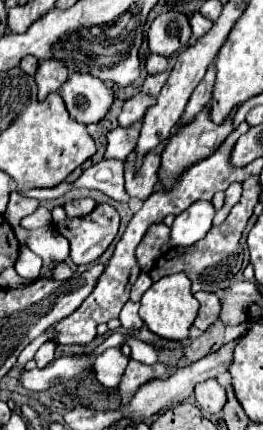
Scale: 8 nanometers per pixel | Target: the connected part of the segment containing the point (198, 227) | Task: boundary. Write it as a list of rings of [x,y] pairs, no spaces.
[[[196,201],[186,211],[182,211],[172,225],[172,245],[188,247],[200,241],[212,227],[216,209],[210,201]]]

